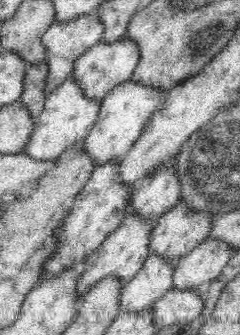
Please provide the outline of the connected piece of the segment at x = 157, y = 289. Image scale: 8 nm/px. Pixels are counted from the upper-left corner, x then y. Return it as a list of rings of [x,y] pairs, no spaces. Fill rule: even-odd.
[[[151,253],[138,275],[124,284],[119,299],[122,304],[122,313],[152,309],[159,298],[175,288],[174,268],[177,263],[178,261],[163,255]]]

